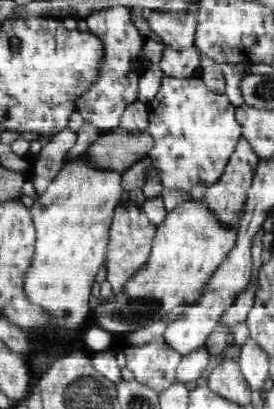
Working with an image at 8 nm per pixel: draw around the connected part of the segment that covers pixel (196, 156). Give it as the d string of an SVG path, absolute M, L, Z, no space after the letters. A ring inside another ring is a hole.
M163 73L157 93L146 104L151 138L155 139L149 156L163 188L190 193L197 184L213 185L223 173L234 145L243 135L235 117L235 105L227 94L213 92L201 77L178 78Z

